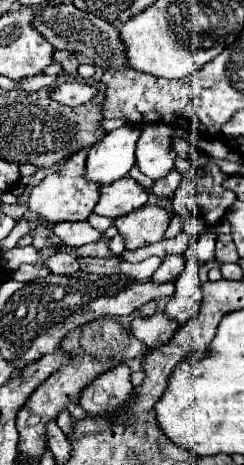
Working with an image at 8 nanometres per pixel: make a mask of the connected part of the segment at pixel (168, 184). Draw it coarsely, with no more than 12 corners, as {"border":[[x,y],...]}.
{"border":[[172,170],[166,178],[154,180],[150,190],[158,198],[172,198],[180,172]]}

